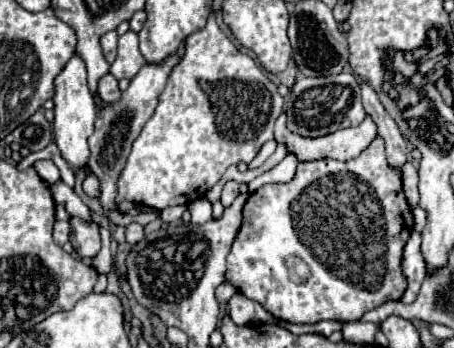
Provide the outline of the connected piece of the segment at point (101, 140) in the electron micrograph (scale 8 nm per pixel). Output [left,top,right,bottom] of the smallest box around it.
[87,46,183,226]

